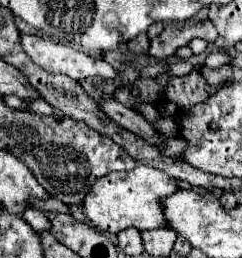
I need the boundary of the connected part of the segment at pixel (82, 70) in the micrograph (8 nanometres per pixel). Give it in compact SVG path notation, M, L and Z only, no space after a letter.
M22 35L22 49L36 65L54 75L68 75L76 81L88 77L104 77L118 81L120 77L120 71L116 71L104 59L94 59L84 51L78 51L62 43L54 43L50 39L46 41L38 35Z

